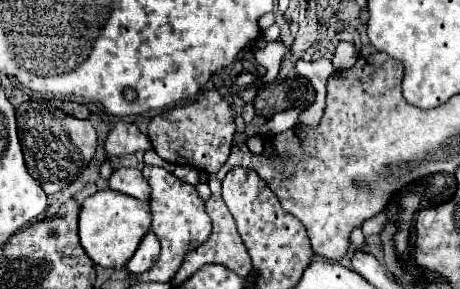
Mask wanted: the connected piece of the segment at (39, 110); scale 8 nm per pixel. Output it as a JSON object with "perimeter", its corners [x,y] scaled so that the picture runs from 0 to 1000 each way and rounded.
{"perimeter":[[[102,346],[50,353],[37,374],[37,443],[59,588],[76,623],[85,623],[98,671],[120,671],[163,630],[207,533],[211,464],[202,429],[141,394],[137,381],[102,360]]]}

